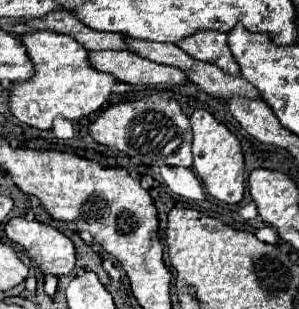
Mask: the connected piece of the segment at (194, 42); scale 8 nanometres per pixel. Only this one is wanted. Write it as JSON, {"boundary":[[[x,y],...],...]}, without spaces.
{"boundary":[[[199,31],[191,37],[185,37],[179,47],[199,61],[213,63],[229,75],[239,75],[239,65],[229,51],[227,35],[219,31]]]}

